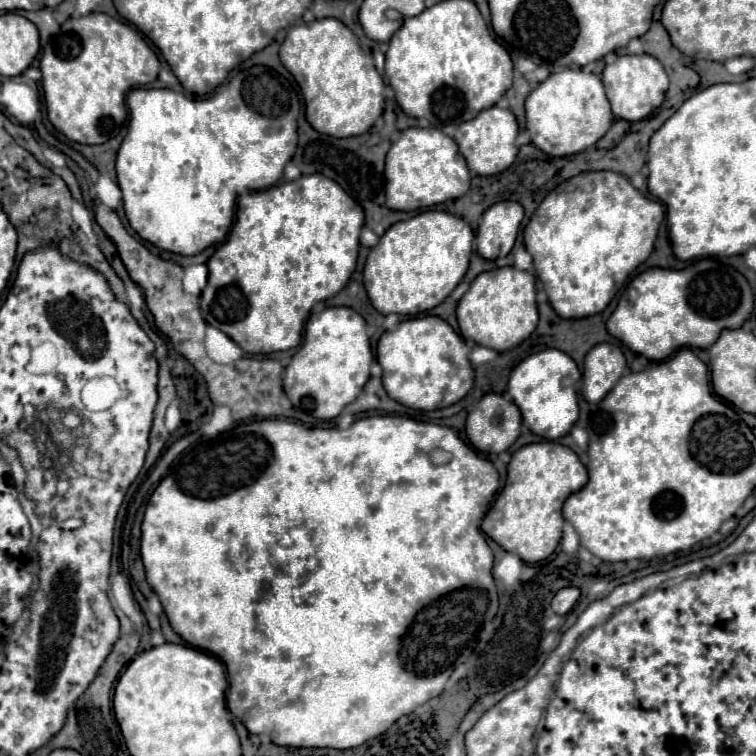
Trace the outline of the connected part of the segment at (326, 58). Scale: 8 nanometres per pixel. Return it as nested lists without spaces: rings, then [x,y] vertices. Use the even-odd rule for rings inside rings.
[[[323,18],[291,26],[281,44],[279,58],[301,86],[305,116],[317,132],[335,138],[359,136],[383,114],[383,78],[377,72],[371,54],[359,46],[355,34],[341,20]]]

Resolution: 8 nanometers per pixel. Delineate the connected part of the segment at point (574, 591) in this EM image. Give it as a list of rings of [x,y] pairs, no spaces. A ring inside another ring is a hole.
[[[563,588],[555,594],[555,598],[551,602],[551,608],[557,614],[567,614],[575,606],[575,602],[579,600],[579,594],[581,594],[579,588]]]

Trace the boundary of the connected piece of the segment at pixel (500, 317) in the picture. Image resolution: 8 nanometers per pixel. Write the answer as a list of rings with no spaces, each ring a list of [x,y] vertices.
[[[515,266],[481,272],[471,282],[471,288],[465,292],[465,296],[459,300],[457,320],[463,338],[485,348],[505,352],[521,344],[525,338],[531,336],[539,320],[535,302],[535,276]]]

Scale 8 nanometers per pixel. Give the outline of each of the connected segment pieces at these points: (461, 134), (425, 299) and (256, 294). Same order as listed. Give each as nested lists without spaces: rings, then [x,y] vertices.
[[[491,106],[483,112],[479,112],[479,116],[475,116],[473,120],[463,122],[457,128],[455,134],[455,142],[459,144],[459,152],[465,156],[467,166],[471,172],[479,174],[479,176],[491,176],[491,174],[499,174],[505,172],[517,158],[517,134],[519,134],[519,124],[515,114],[509,108],[499,108],[499,106]]]
[[[427,210],[413,220],[393,224],[369,252],[363,270],[365,290],[381,314],[415,316],[439,306],[461,282],[473,252],[473,230],[455,214]]]
[[[309,174],[267,190],[241,194],[237,200],[237,220],[227,242],[207,262],[209,282],[201,292],[205,322],[225,332],[247,354],[269,354],[299,346],[313,304],[335,296],[355,271],[363,222],[363,208],[335,180],[323,174]]]

